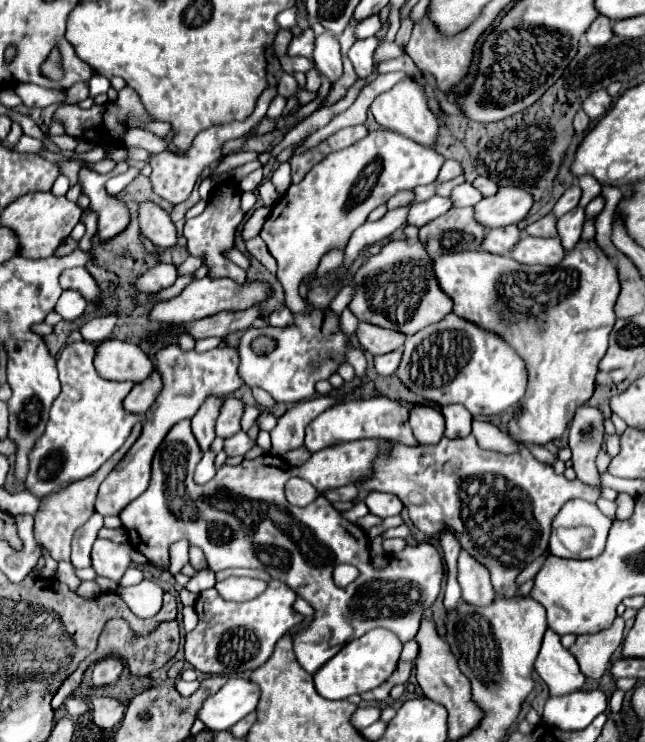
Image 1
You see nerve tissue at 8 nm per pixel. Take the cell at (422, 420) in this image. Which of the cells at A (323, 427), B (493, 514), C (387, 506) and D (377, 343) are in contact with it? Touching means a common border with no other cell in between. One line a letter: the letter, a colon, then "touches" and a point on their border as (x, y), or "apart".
A: touches (413, 434)
B: touches (432, 444)
C: apart
D: apart

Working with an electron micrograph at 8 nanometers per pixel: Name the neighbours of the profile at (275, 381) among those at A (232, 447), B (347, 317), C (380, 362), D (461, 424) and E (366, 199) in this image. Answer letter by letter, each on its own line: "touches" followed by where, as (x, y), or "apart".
A: apart
B: touches (342, 329)
C: apart
D: apart
E: touches (306, 312)

